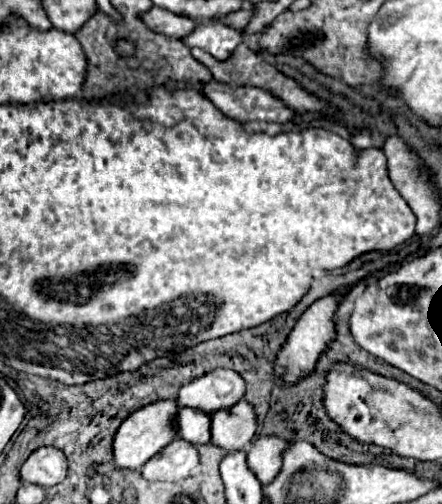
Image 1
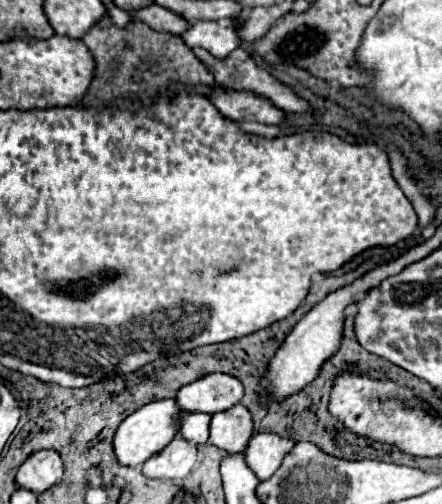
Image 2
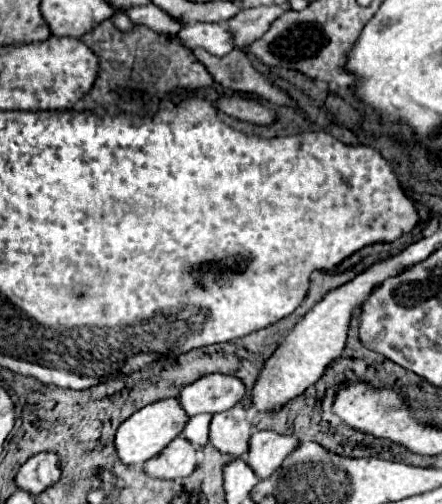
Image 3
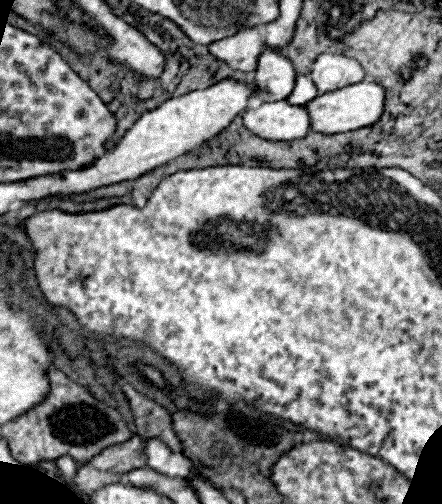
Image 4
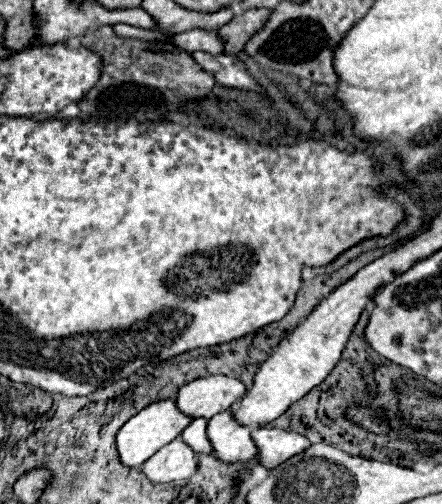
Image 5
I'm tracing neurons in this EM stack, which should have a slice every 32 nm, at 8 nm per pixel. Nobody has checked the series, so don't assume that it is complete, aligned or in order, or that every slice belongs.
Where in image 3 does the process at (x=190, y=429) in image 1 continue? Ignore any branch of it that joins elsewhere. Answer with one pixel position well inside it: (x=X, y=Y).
(x=197, y=430)

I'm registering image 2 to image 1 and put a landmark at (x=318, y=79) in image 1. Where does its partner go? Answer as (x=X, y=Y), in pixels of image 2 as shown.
(x=318, y=82)

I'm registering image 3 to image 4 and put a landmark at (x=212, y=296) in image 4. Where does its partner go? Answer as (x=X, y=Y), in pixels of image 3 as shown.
(x=215, y=207)

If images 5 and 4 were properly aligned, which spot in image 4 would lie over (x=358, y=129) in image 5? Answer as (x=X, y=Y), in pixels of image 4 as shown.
(x=50, y=322)

